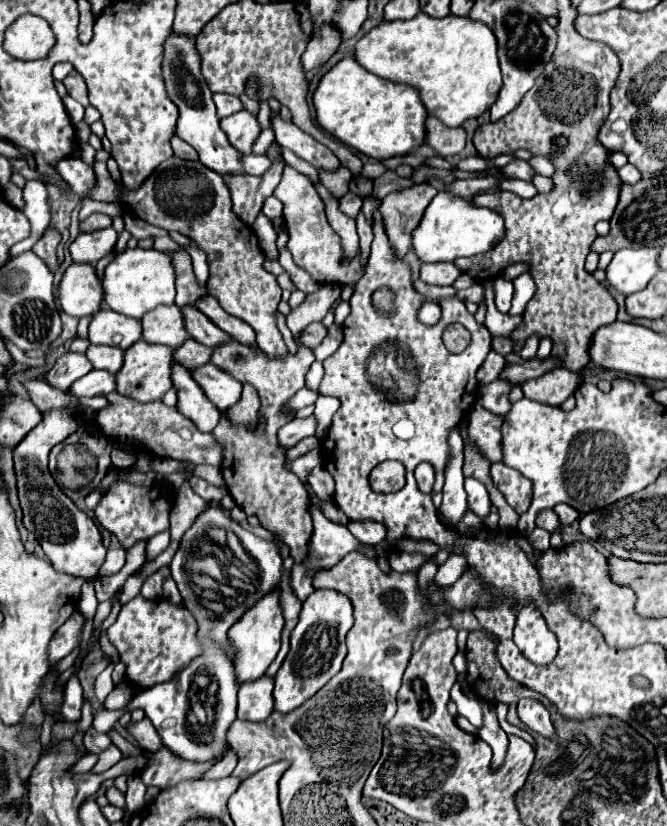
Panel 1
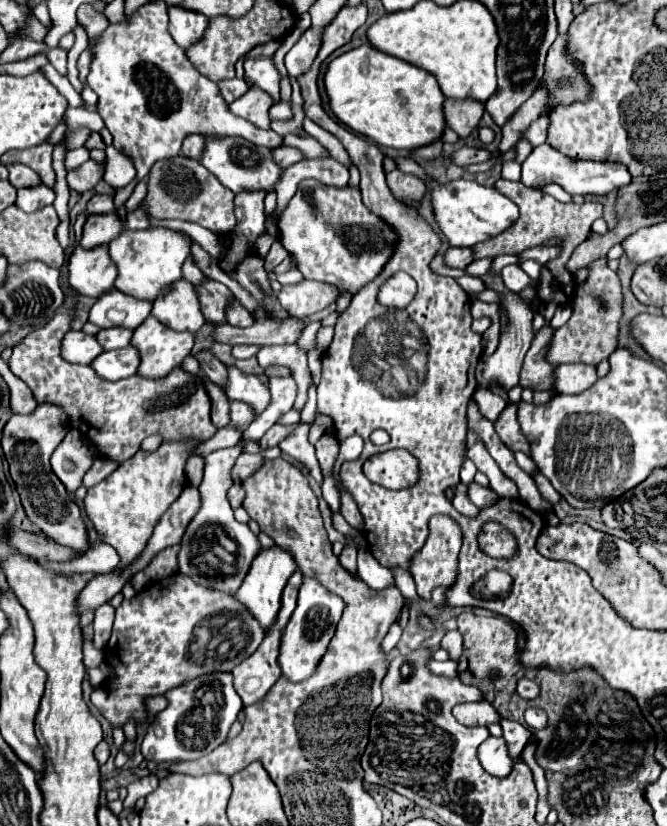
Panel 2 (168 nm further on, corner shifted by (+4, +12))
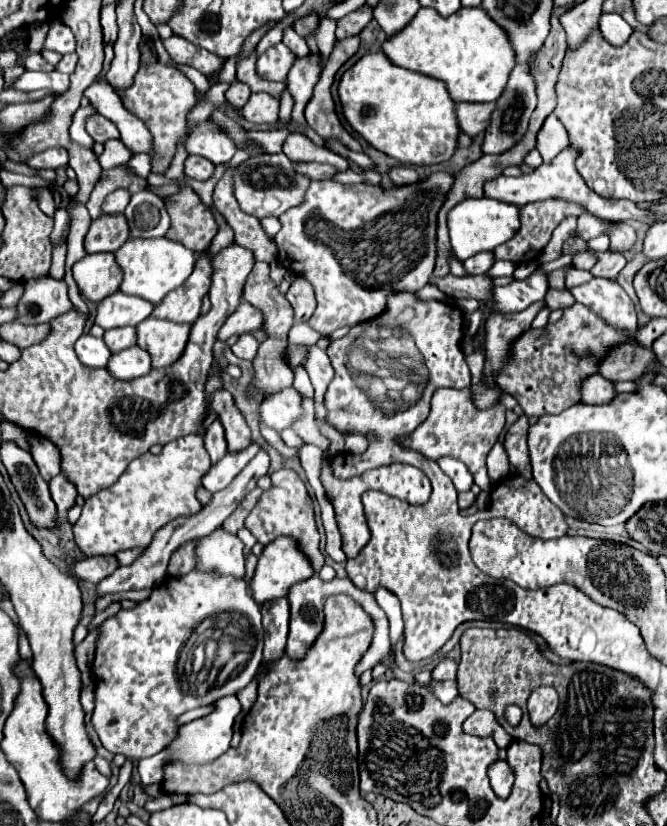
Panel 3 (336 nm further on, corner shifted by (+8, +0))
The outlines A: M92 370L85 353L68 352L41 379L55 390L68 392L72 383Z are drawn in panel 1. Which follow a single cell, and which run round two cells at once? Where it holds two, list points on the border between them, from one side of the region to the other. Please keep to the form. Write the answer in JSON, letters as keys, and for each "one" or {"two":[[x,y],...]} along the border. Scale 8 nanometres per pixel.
{"A":"one"}

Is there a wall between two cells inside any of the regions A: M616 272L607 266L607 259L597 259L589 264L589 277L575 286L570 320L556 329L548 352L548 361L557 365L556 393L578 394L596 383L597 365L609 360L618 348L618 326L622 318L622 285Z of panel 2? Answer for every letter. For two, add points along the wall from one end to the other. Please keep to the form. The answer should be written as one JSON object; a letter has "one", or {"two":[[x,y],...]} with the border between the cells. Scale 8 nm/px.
{"A":{"two":[[557,366],[562,363],[574,362],[585,362],[596,366]]}}

